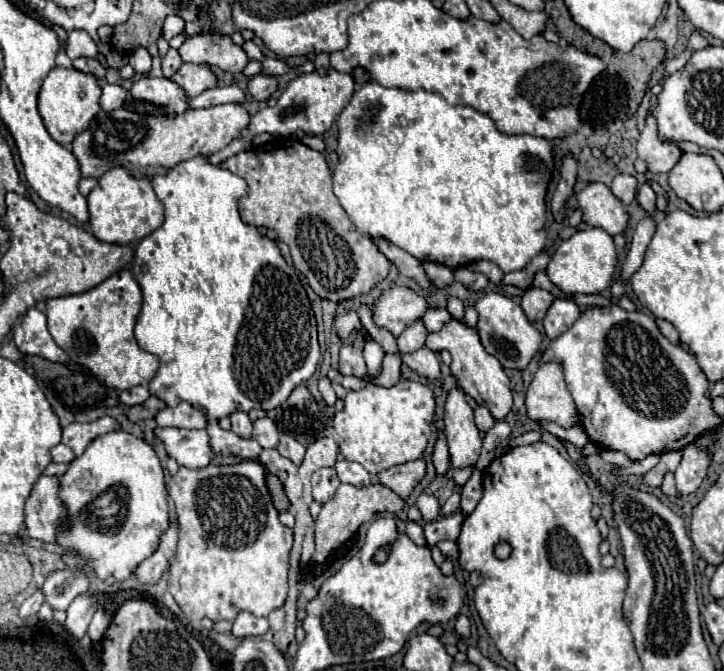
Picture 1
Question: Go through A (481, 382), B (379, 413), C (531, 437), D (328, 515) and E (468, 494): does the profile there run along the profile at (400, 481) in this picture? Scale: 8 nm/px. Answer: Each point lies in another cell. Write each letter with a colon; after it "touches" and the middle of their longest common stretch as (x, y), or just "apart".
A: apart
B: touches (396, 464)
C: apart
D: touches (390, 489)
E: apart

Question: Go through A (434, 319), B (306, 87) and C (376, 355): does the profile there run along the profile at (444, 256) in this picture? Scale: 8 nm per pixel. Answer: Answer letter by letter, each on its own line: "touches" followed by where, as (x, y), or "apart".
A: apart
B: touches (344, 107)
C: apart

